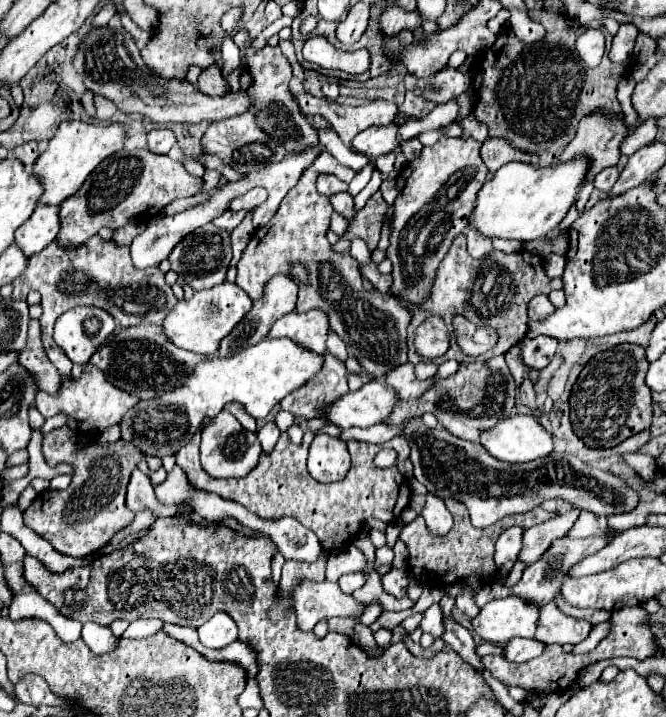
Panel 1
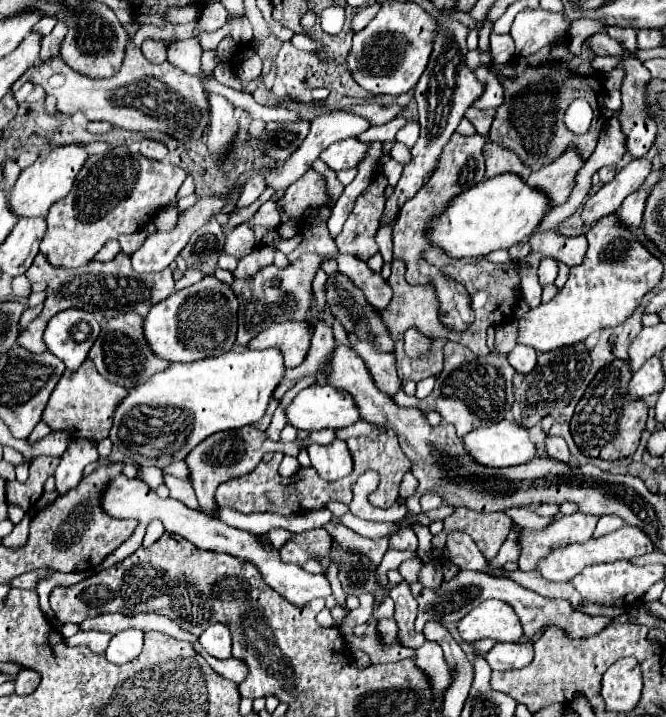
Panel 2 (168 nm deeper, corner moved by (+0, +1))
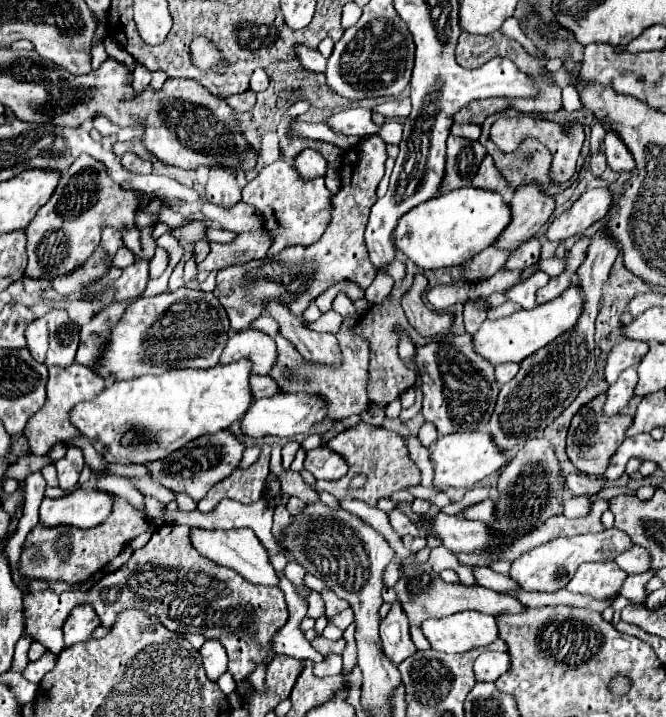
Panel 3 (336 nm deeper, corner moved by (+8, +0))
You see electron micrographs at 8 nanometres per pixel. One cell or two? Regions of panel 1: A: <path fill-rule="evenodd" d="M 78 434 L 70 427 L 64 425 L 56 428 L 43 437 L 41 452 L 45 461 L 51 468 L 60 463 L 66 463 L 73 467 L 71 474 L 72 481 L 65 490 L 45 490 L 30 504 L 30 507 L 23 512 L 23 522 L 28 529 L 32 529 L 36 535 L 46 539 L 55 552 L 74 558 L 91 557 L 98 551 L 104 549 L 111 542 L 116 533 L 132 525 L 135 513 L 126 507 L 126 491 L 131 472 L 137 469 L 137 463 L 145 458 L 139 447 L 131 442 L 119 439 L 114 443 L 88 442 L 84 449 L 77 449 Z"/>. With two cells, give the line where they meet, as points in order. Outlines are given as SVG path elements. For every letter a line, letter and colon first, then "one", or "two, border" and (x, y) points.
A: one

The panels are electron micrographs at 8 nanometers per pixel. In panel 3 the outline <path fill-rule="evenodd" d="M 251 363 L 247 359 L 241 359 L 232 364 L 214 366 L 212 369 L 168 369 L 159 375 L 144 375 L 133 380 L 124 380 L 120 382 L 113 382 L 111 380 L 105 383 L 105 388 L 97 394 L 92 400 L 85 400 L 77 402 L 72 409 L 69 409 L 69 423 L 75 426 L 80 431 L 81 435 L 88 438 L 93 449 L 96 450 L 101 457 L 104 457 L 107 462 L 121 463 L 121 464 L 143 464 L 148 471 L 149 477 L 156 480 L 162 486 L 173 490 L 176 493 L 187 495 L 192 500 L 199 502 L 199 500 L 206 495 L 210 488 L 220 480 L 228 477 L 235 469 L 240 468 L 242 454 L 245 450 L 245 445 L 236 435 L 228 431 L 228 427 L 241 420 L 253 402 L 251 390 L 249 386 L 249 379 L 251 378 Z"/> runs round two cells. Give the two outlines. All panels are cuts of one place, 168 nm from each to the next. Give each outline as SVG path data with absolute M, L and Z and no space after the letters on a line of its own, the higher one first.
M241 359L227 365L218 363L206 370L168 369L159 375L144 375L133 380L109 380L95 398L77 402L69 409L69 423L88 438L93 449L107 462L145 465L145 462L167 458L195 438L228 429L231 424L241 420L253 402L249 386L250 369L251 363Z
M225 429L215 434L195 438L187 446L182 446L182 448L169 454L167 458L145 462L145 469L147 469L149 477L152 477L162 486L176 493L187 495L198 503L214 484L224 480L231 472L240 468L244 450L244 443L236 435Z

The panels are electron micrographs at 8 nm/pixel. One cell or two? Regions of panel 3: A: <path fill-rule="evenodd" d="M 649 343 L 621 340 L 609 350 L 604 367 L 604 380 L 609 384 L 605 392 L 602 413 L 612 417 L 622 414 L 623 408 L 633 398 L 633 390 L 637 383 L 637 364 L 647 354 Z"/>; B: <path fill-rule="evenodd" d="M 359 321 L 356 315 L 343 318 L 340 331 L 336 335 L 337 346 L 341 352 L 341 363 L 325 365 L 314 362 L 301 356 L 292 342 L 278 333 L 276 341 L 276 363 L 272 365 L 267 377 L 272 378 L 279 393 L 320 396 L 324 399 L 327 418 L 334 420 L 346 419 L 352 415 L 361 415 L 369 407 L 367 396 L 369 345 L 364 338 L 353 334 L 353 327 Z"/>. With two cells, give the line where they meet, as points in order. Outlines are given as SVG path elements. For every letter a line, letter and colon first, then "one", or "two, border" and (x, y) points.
A: two, border (636, 367), (633, 365), (628, 366), (609, 385)
B: one

